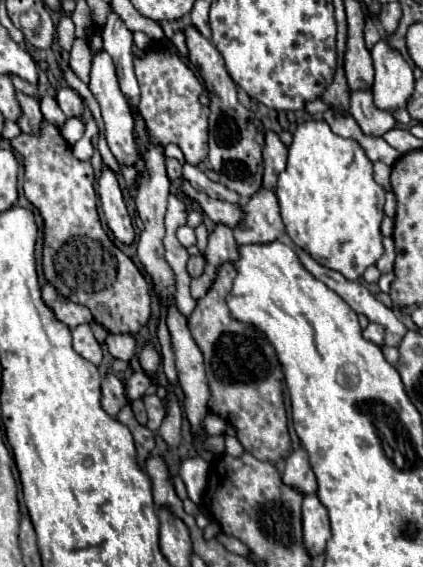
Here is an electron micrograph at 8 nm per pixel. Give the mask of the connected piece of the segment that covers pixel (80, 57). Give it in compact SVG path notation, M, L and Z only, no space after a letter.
M76 38L76 40L74 40L74 46L72 46L70 66L72 66L74 74L76 74L82 82L88 82L88 76L90 76L90 64L92 64L92 54L90 54L90 50L88 50L86 40Z

